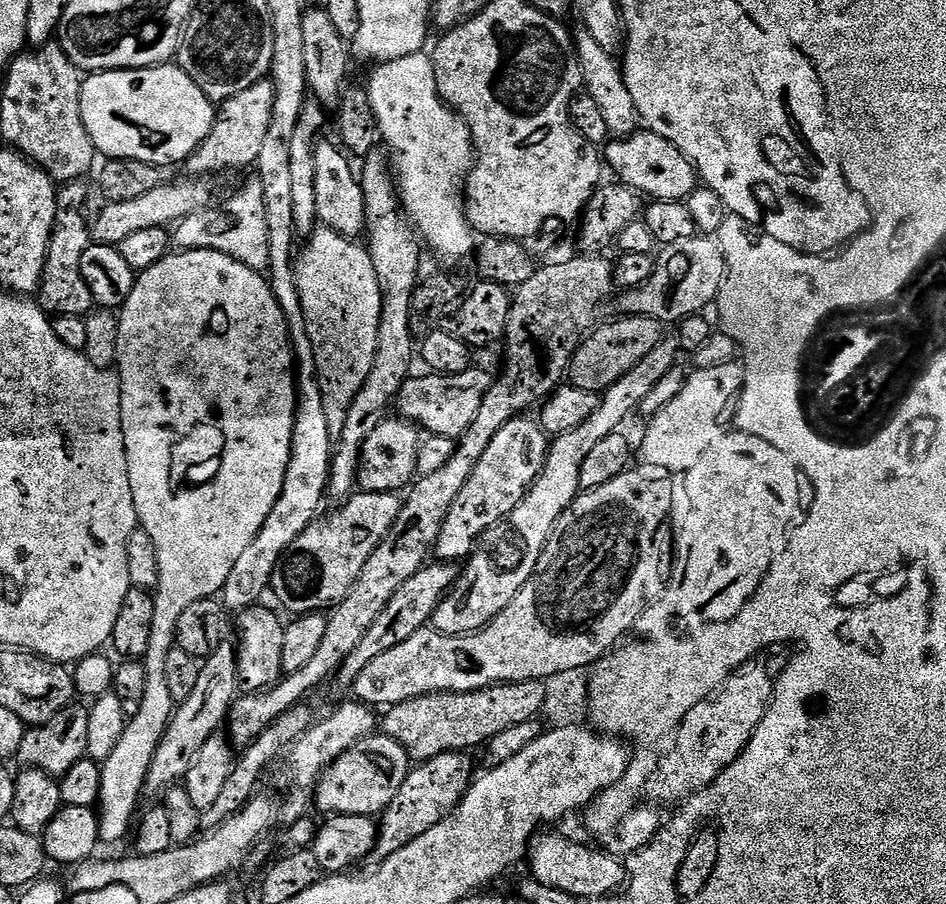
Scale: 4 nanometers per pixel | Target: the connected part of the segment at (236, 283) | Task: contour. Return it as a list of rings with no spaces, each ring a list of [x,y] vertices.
[[[201,246],[189,252],[169,254],[139,273],[136,285],[119,309],[116,326],[115,371],[120,371],[120,439],[123,445],[123,463],[132,504],[136,507],[139,527],[148,535],[156,551],[156,587],[154,589],[154,618],[150,626],[150,638],[159,641],[160,636],[169,646],[175,645],[178,618],[186,606],[200,600],[215,597],[221,591],[234,564],[245,553],[246,546],[254,542],[263,528],[270,510],[281,503],[280,491],[284,488],[284,475],[292,459],[292,422],[296,418],[296,388],[294,385],[292,349],[286,339],[286,325],[272,285],[261,273],[248,268],[242,262],[230,258],[213,248]]]

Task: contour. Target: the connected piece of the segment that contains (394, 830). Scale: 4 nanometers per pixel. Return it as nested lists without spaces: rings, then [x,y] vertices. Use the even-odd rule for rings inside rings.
[[[453,750],[443,752],[437,756],[427,757],[423,762],[409,771],[406,782],[394,794],[394,802],[382,813],[382,820],[389,828],[388,836],[396,840],[397,849],[405,848],[410,842],[414,842],[419,836],[427,836],[436,828],[456,807],[461,807],[465,792],[470,787],[474,771],[471,770],[471,762],[467,755]]]

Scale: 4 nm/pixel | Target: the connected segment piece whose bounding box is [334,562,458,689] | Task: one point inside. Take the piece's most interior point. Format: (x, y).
(410, 609)

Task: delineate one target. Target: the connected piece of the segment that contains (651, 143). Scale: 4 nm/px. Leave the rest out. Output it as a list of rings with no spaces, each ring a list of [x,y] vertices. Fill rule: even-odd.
[[[637,130],[632,135],[616,138],[603,149],[603,159],[612,167],[612,172],[620,184],[631,188],[641,197],[653,201],[687,201],[688,195],[696,191],[698,177],[682,153],[673,144],[666,142],[658,134],[647,130]]]

